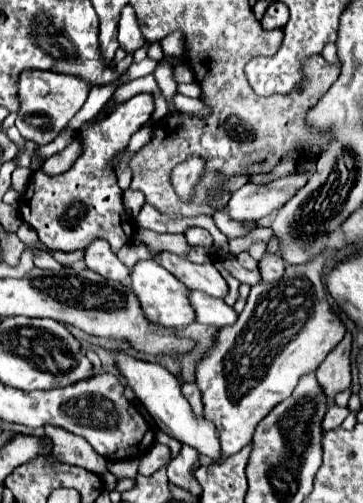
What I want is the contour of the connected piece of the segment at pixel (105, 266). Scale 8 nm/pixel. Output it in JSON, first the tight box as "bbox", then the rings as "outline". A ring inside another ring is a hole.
{"bbox":[85,239,131,281],"outline":[[[97,239],[95,243],[91,243],[91,247],[85,249],[85,265],[103,275],[105,279],[113,281],[125,281],[131,275],[131,269],[117,259],[109,243],[103,239]]]}

